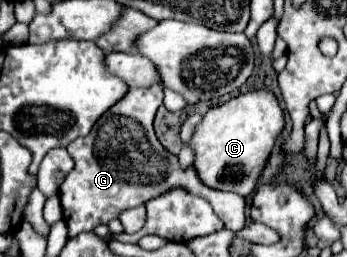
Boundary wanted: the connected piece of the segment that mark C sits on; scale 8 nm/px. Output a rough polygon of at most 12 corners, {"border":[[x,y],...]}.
{"border":[[272,90],[210,108],[186,146],[206,186],[248,196],[286,116]]}

